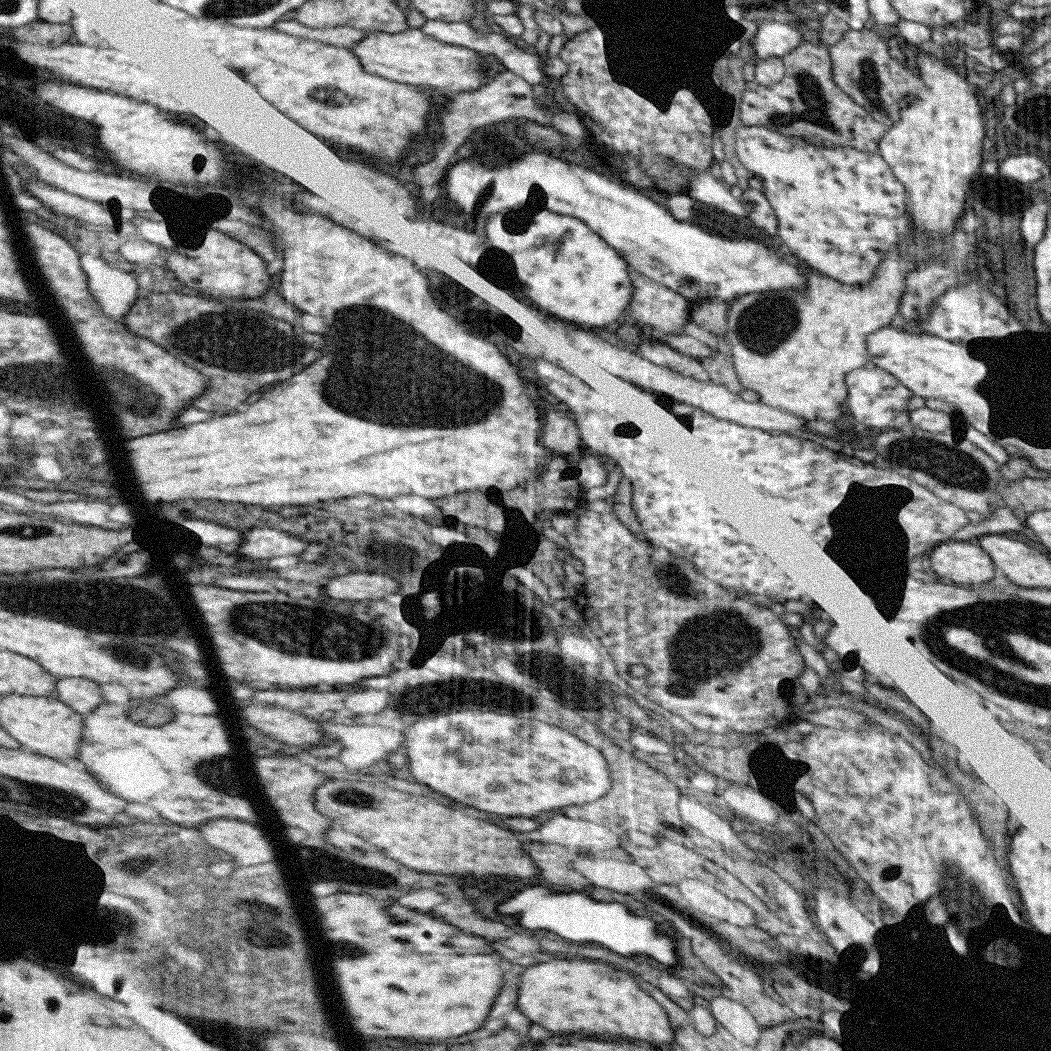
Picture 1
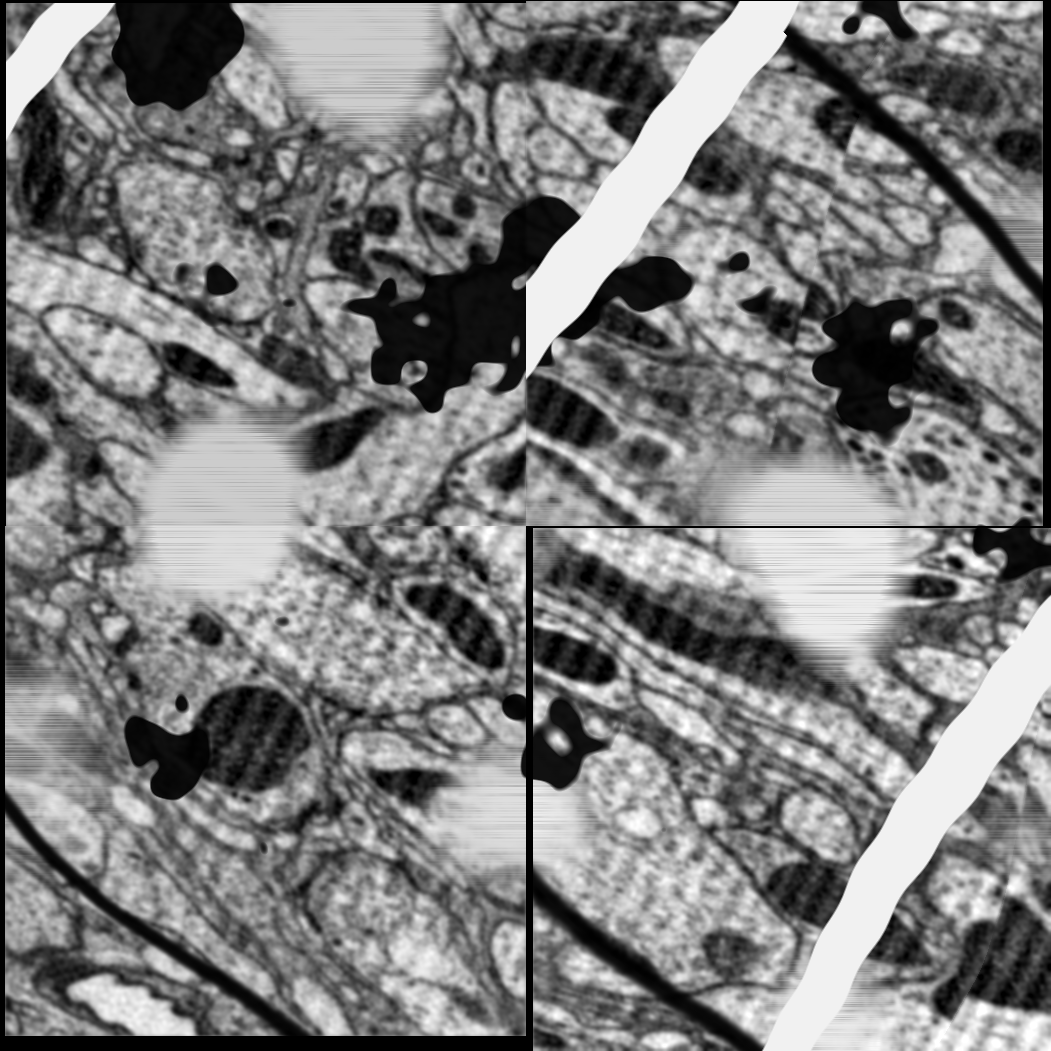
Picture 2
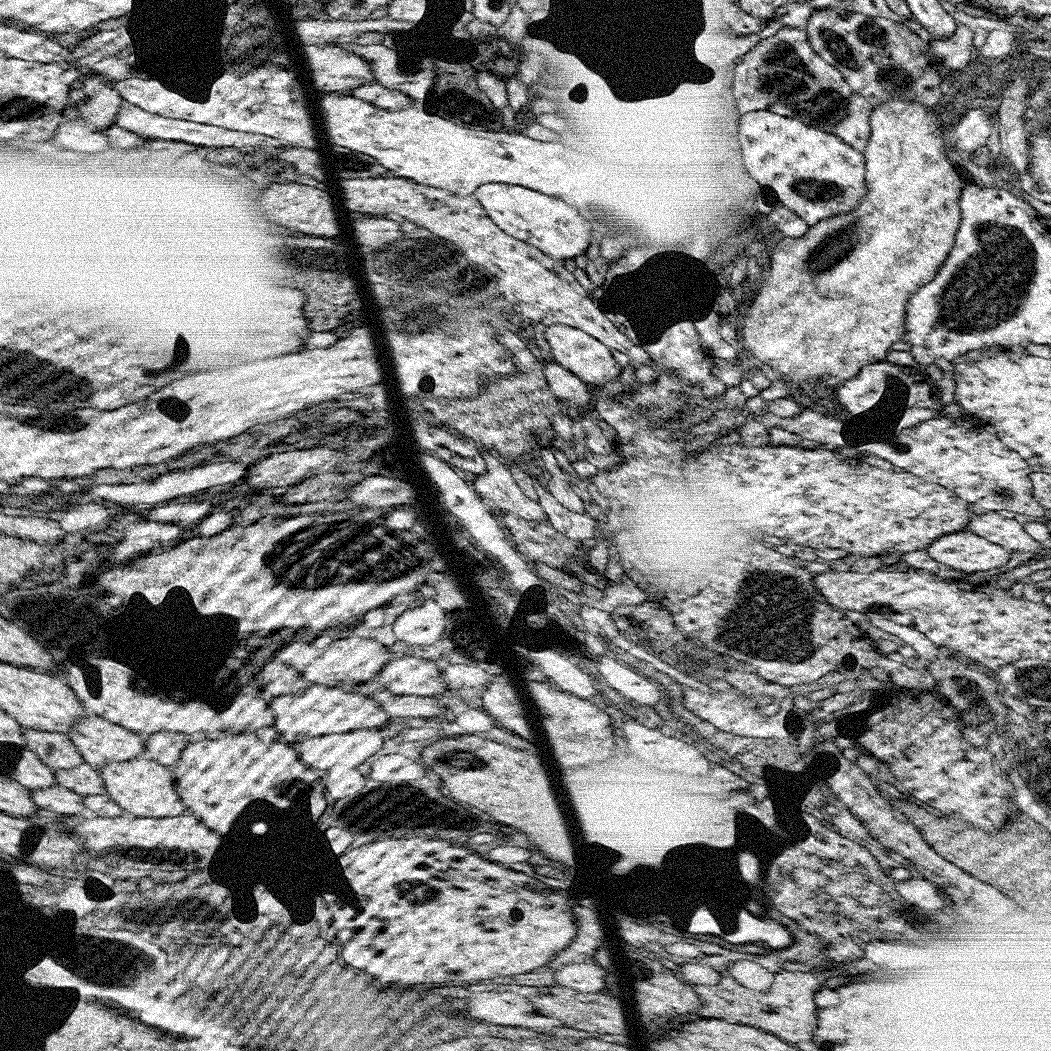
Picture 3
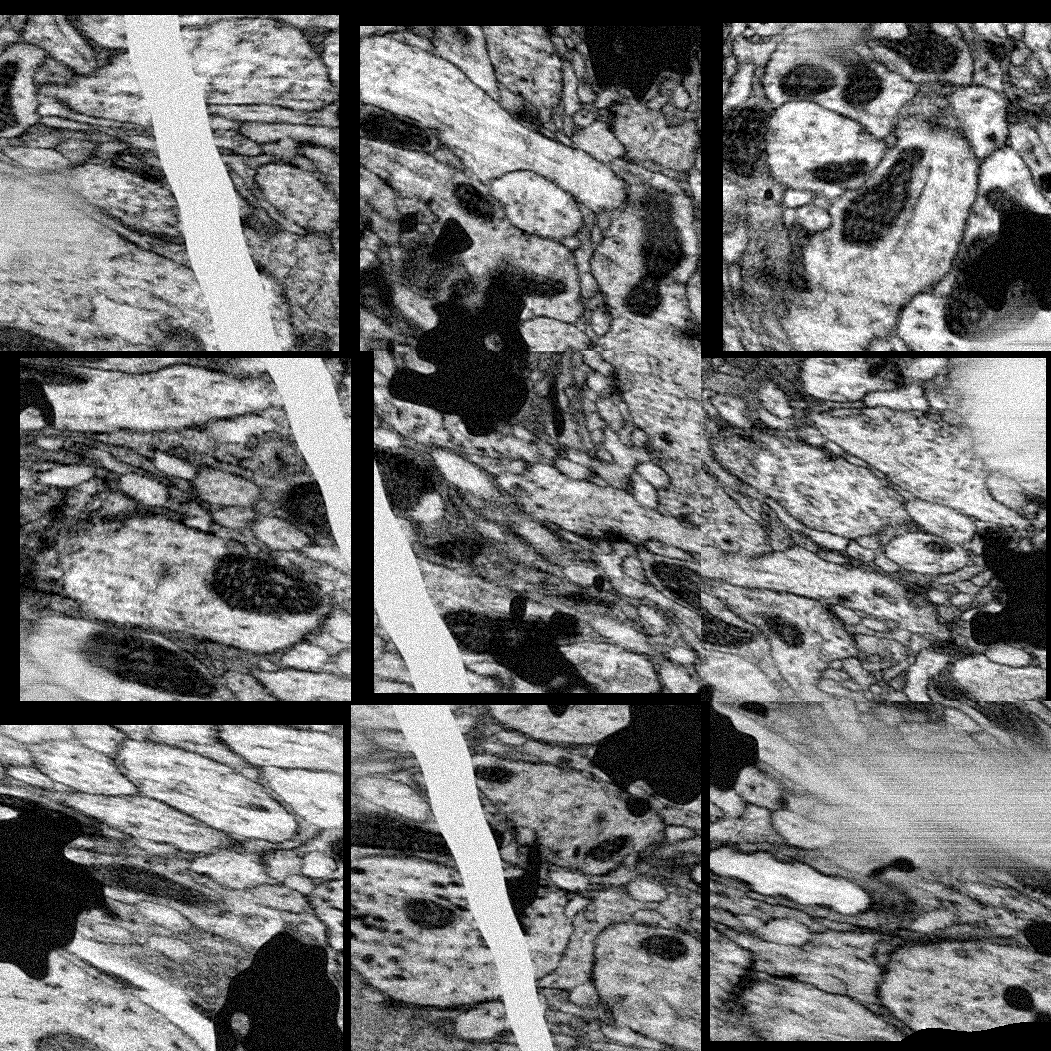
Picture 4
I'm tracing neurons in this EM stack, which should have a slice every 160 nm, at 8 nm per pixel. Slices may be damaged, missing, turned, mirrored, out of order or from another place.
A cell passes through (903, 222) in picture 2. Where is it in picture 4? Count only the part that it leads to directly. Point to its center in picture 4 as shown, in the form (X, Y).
(363, 711)

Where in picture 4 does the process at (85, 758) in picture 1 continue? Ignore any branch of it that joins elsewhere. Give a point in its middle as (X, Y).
(226, 800)

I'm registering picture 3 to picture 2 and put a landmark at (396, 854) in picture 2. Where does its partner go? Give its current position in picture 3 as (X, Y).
(926, 673)

